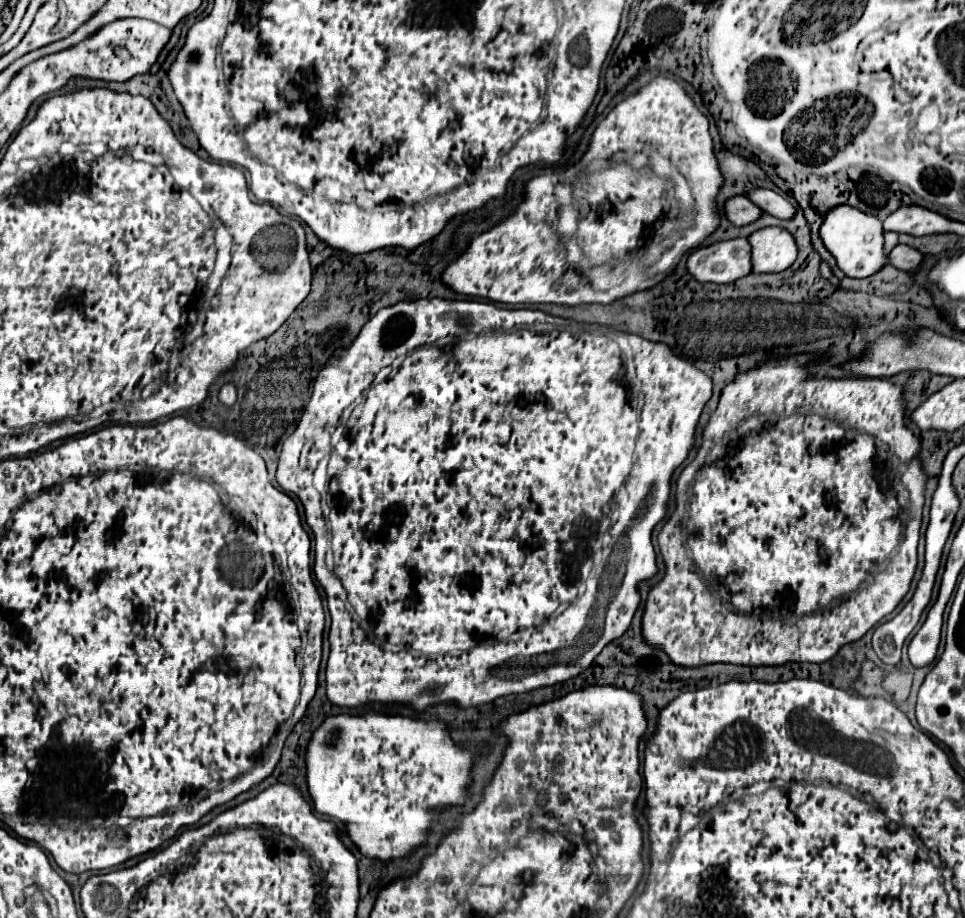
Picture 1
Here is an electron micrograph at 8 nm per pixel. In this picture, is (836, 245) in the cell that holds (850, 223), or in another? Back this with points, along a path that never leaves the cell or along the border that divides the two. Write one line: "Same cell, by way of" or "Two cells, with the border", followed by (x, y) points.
Same cell, by way of (837, 232)

